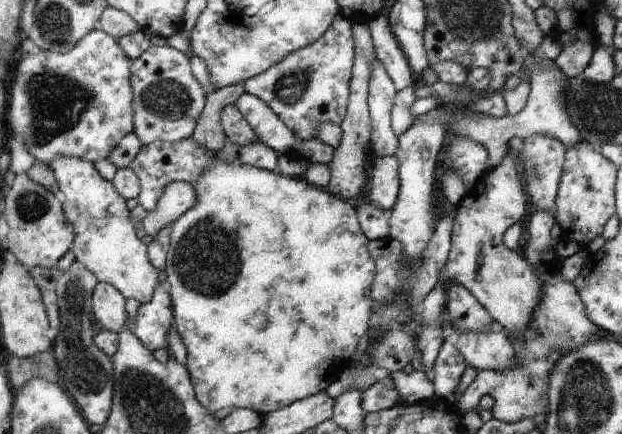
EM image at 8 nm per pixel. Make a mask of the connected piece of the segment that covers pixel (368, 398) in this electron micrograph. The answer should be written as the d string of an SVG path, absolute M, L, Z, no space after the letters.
M389 376L379 381L370 381L368 387L361 391L361 405L366 413L389 409L398 402L401 402L398 391Z

